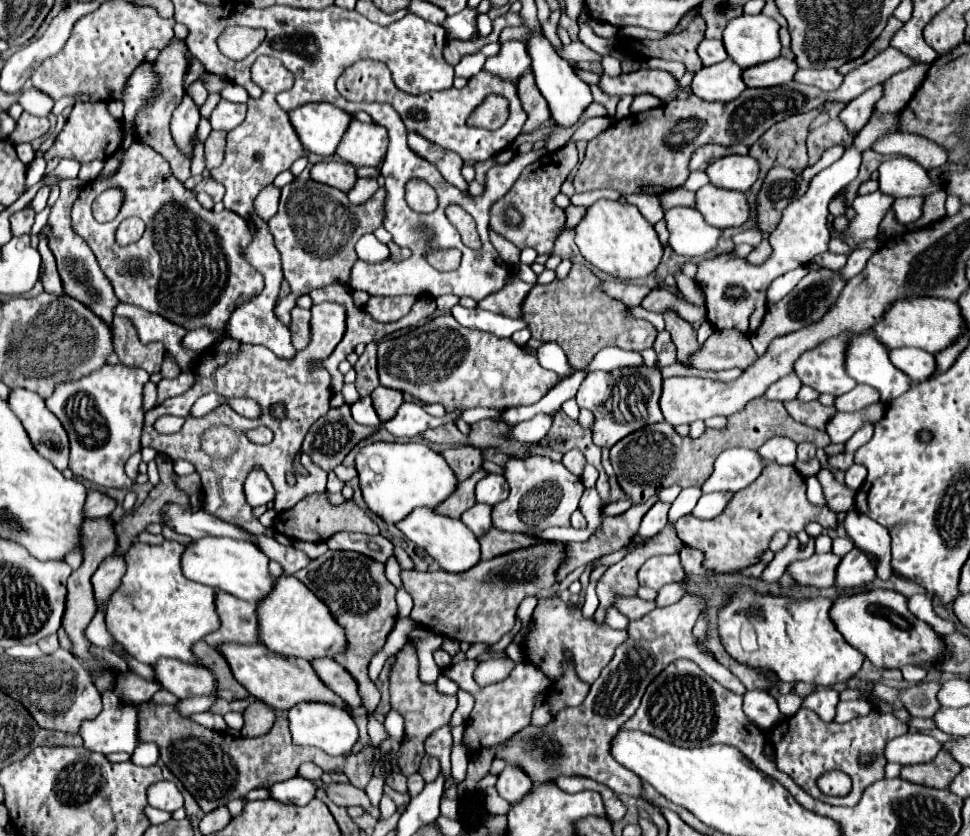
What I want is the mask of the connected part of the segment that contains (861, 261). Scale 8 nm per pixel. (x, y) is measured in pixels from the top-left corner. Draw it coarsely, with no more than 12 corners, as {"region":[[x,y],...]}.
{"region":[[854,250],[838,272],[847,282],[862,272],[874,250]]}

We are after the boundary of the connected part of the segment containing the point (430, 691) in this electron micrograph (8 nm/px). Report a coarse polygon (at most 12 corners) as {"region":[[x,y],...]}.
{"region":[[412,644],[396,654],[390,704],[406,720],[408,742],[392,770],[418,772],[424,740],[450,724],[456,696],[418,678]]}

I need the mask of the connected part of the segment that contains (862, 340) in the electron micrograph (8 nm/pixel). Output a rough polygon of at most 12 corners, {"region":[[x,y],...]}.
{"region":[[872,336],[848,342],[844,368],[858,384],[892,402],[910,378],[892,368],[888,350]]}

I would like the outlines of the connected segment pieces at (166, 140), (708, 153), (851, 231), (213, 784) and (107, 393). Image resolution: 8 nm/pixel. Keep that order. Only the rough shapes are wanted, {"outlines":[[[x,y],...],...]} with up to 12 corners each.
{"outlines":[[[176,40],[154,60],[158,92],[134,118],[136,140],[156,148],[172,174],[190,178],[170,118],[188,70]],[[704,144],[690,158],[690,170],[706,170],[712,160],[748,154],[748,146]],[[884,192],[858,196],[856,218],[846,230],[856,246],[878,234],[878,224],[894,198]],[[138,704],[138,740],[204,812],[288,780],[302,762],[364,790],[372,746],[334,758],[276,718],[258,738],[208,730],[176,706]],[[104,364],[56,384],[46,406],[70,470],[130,488],[150,374]]]}

